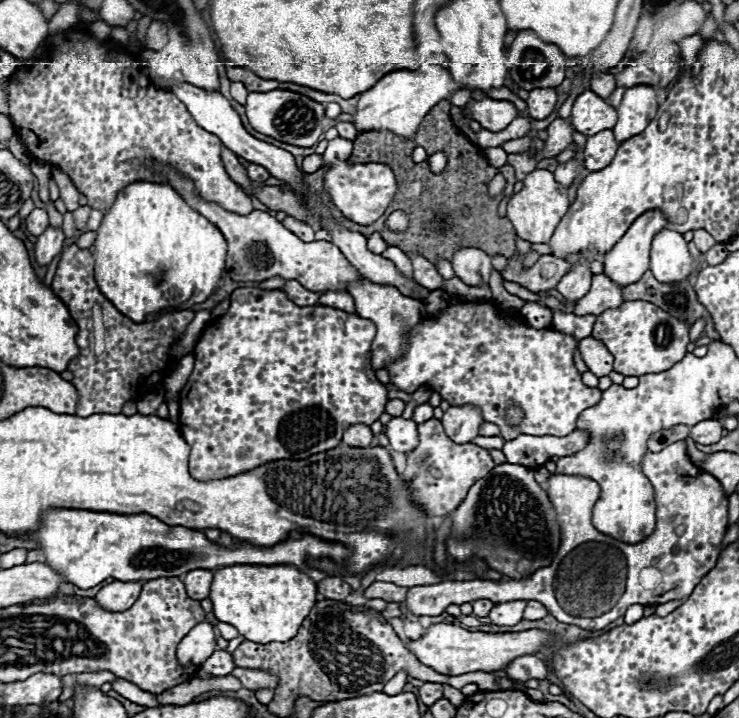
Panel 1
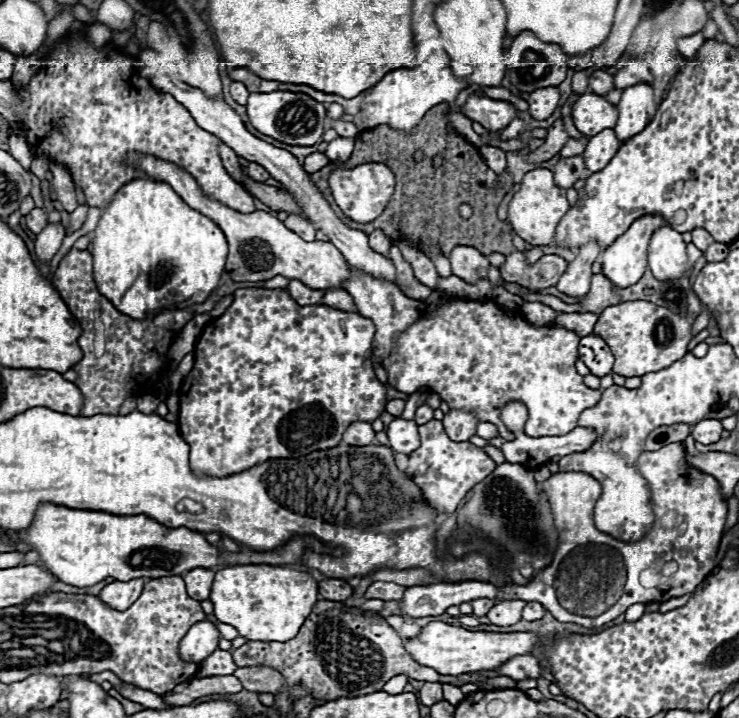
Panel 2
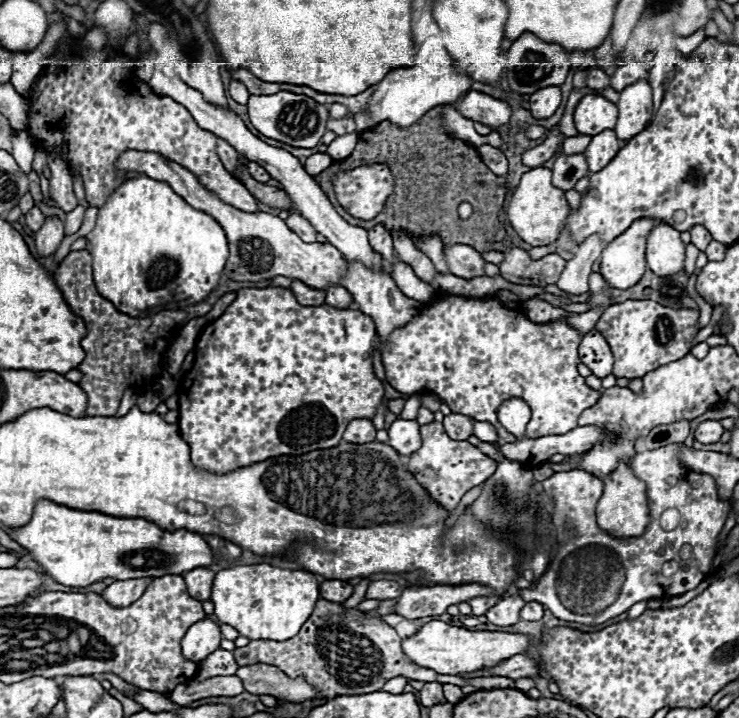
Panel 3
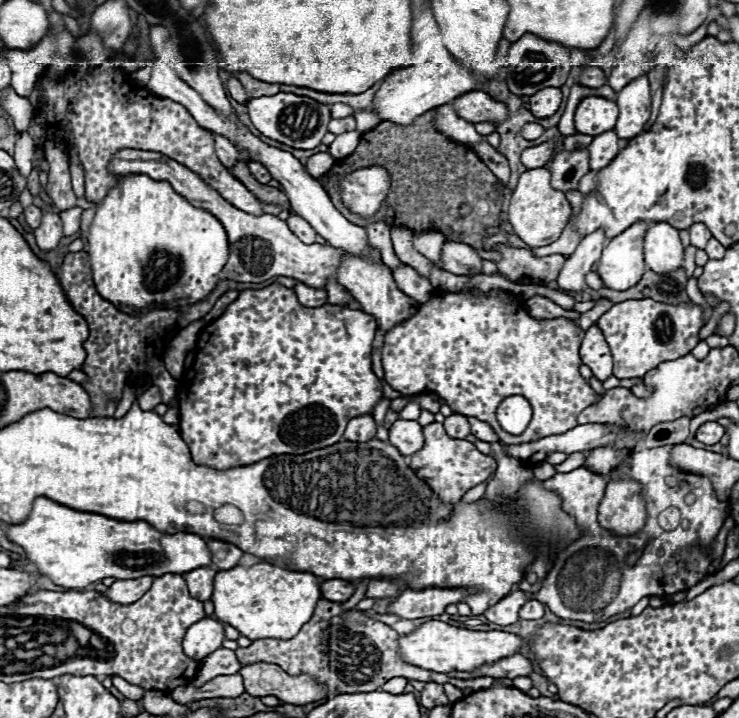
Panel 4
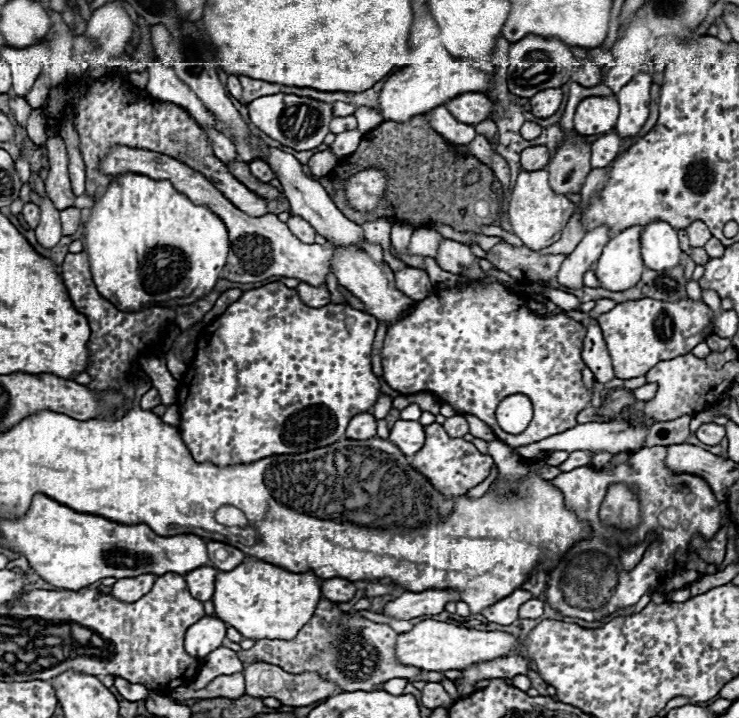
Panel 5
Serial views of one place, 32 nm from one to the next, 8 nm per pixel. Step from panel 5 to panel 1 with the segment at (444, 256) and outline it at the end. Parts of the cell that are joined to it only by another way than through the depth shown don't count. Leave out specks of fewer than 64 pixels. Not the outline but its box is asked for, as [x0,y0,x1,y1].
[452,248,492,286]

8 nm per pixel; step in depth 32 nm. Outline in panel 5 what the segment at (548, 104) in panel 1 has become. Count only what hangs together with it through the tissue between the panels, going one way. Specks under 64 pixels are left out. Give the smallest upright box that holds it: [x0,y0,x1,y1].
[530,88,562,118]

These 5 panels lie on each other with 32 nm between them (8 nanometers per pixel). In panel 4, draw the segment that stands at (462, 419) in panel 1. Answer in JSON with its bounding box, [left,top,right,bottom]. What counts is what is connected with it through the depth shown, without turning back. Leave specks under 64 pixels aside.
[444,414,470,438]

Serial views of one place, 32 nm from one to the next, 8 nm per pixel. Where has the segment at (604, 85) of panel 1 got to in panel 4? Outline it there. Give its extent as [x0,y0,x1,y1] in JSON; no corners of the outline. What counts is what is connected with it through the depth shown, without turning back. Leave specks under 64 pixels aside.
[578,64,606,88]

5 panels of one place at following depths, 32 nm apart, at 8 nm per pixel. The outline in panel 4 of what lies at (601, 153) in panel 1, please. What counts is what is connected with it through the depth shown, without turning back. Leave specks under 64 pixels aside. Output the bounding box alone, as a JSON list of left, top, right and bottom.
[588,130,620,170]

